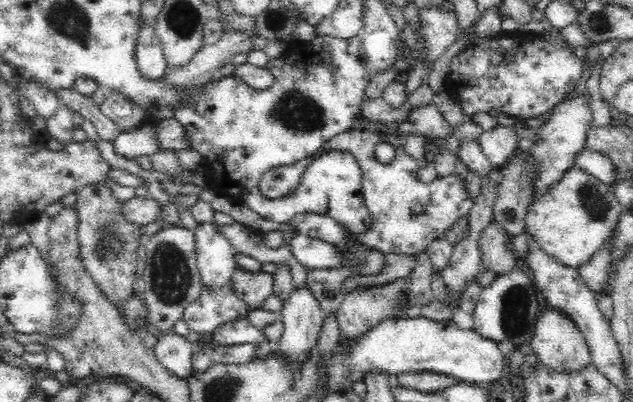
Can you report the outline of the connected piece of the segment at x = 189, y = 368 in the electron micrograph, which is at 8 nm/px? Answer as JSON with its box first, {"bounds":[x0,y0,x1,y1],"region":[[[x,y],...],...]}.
{"bounds":[153,329,196,380],"region":[[[173,329],[159,336],[153,351],[157,360],[171,374],[187,380],[194,373],[191,358],[196,349],[188,338],[178,335]]]}

